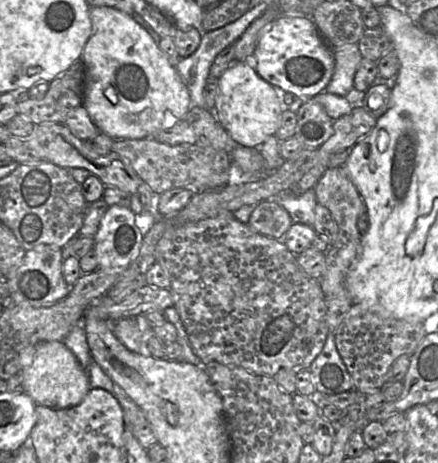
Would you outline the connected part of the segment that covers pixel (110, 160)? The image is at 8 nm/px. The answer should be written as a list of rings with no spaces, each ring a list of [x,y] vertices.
[[[63,123],[35,124],[32,134],[27,138],[29,147],[43,160],[66,169],[84,168],[98,177],[105,186],[113,186],[131,195],[137,194],[141,179],[130,166],[129,160],[110,151],[99,155],[89,149],[86,142],[71,133]]]

